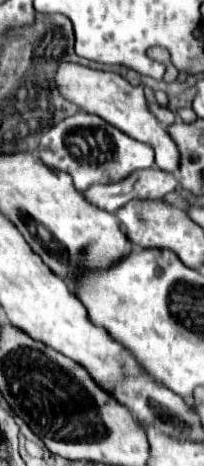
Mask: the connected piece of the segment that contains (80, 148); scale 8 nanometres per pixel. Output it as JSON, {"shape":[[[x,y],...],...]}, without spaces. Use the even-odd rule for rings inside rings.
{"shape":[[[83,111],[59,121],[55,127],[43,133],[39,143],[39,157],[51,169],[69,173],[77,191],[85,191],[95,183],[117,183],[139,169],[149,169],[155,165],[151,145],[139,143],[121,133],[117,127],[107,125],[107,121],[101,117]]]}

